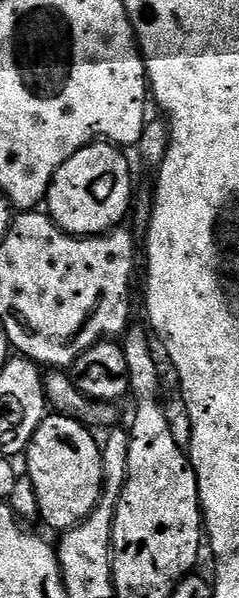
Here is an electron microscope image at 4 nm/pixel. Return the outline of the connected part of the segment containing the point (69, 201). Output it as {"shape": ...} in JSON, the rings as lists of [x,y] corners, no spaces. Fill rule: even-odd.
{"shape":[[[101,139],[82,147],[54,175],[48,188],[46,212],[58,228],[73,237],[94,237],[117,228],[124,216],[129,216],[134,174],[129,158],[124,158],[117,146]]]}

